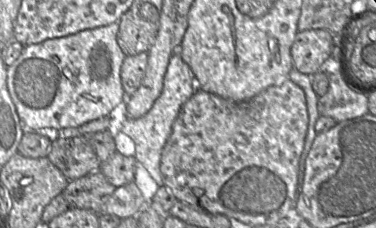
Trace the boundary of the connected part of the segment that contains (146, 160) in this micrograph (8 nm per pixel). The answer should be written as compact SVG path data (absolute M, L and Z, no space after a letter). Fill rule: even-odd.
M179 48L179 51L175 51L170 58L164 77L162 93L150 111L137 119L127 118L122 125L122 132L127 134L135 143L135 158L138 164L146 168L159 186L163 185L163 177L160 170L163 147L171 135L172 125L182 106L197 89L196 78L190 67L183 61Z

